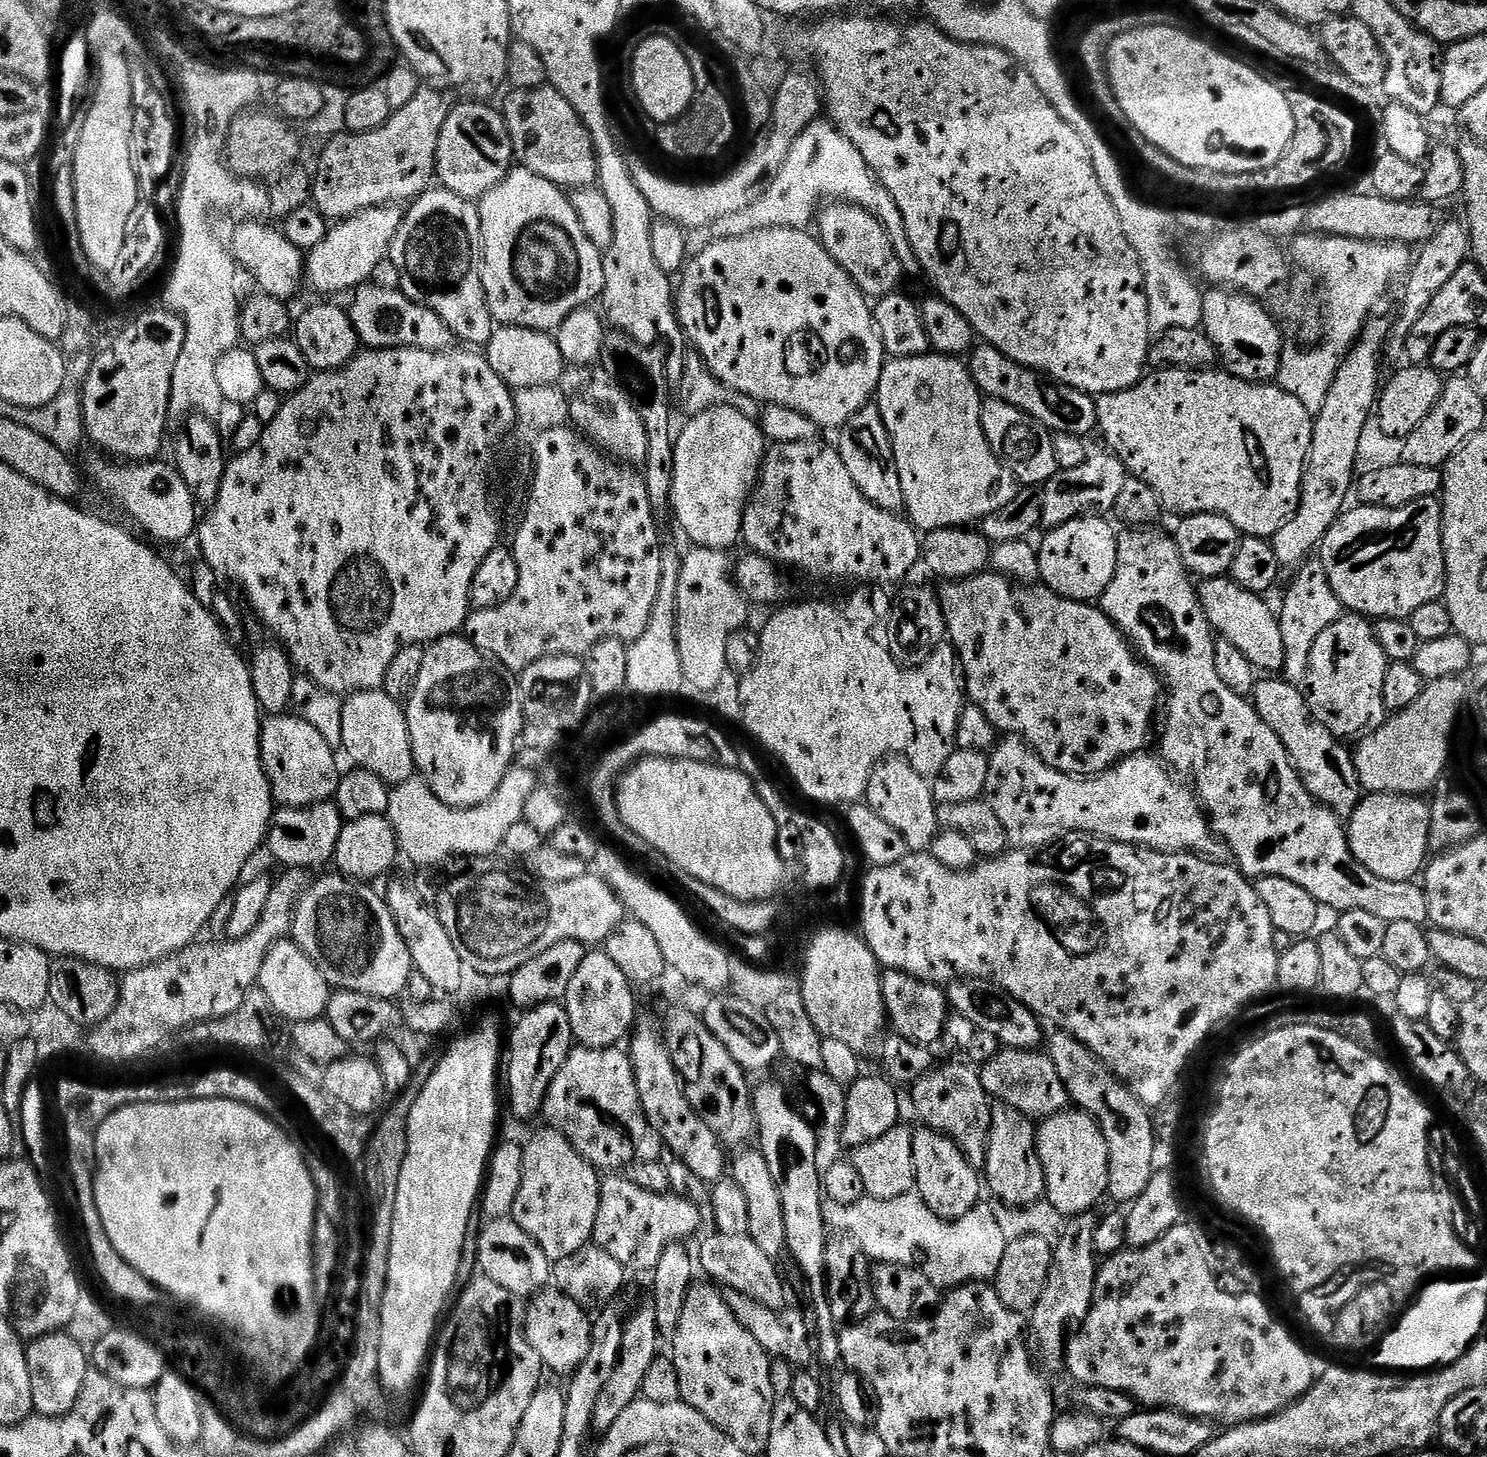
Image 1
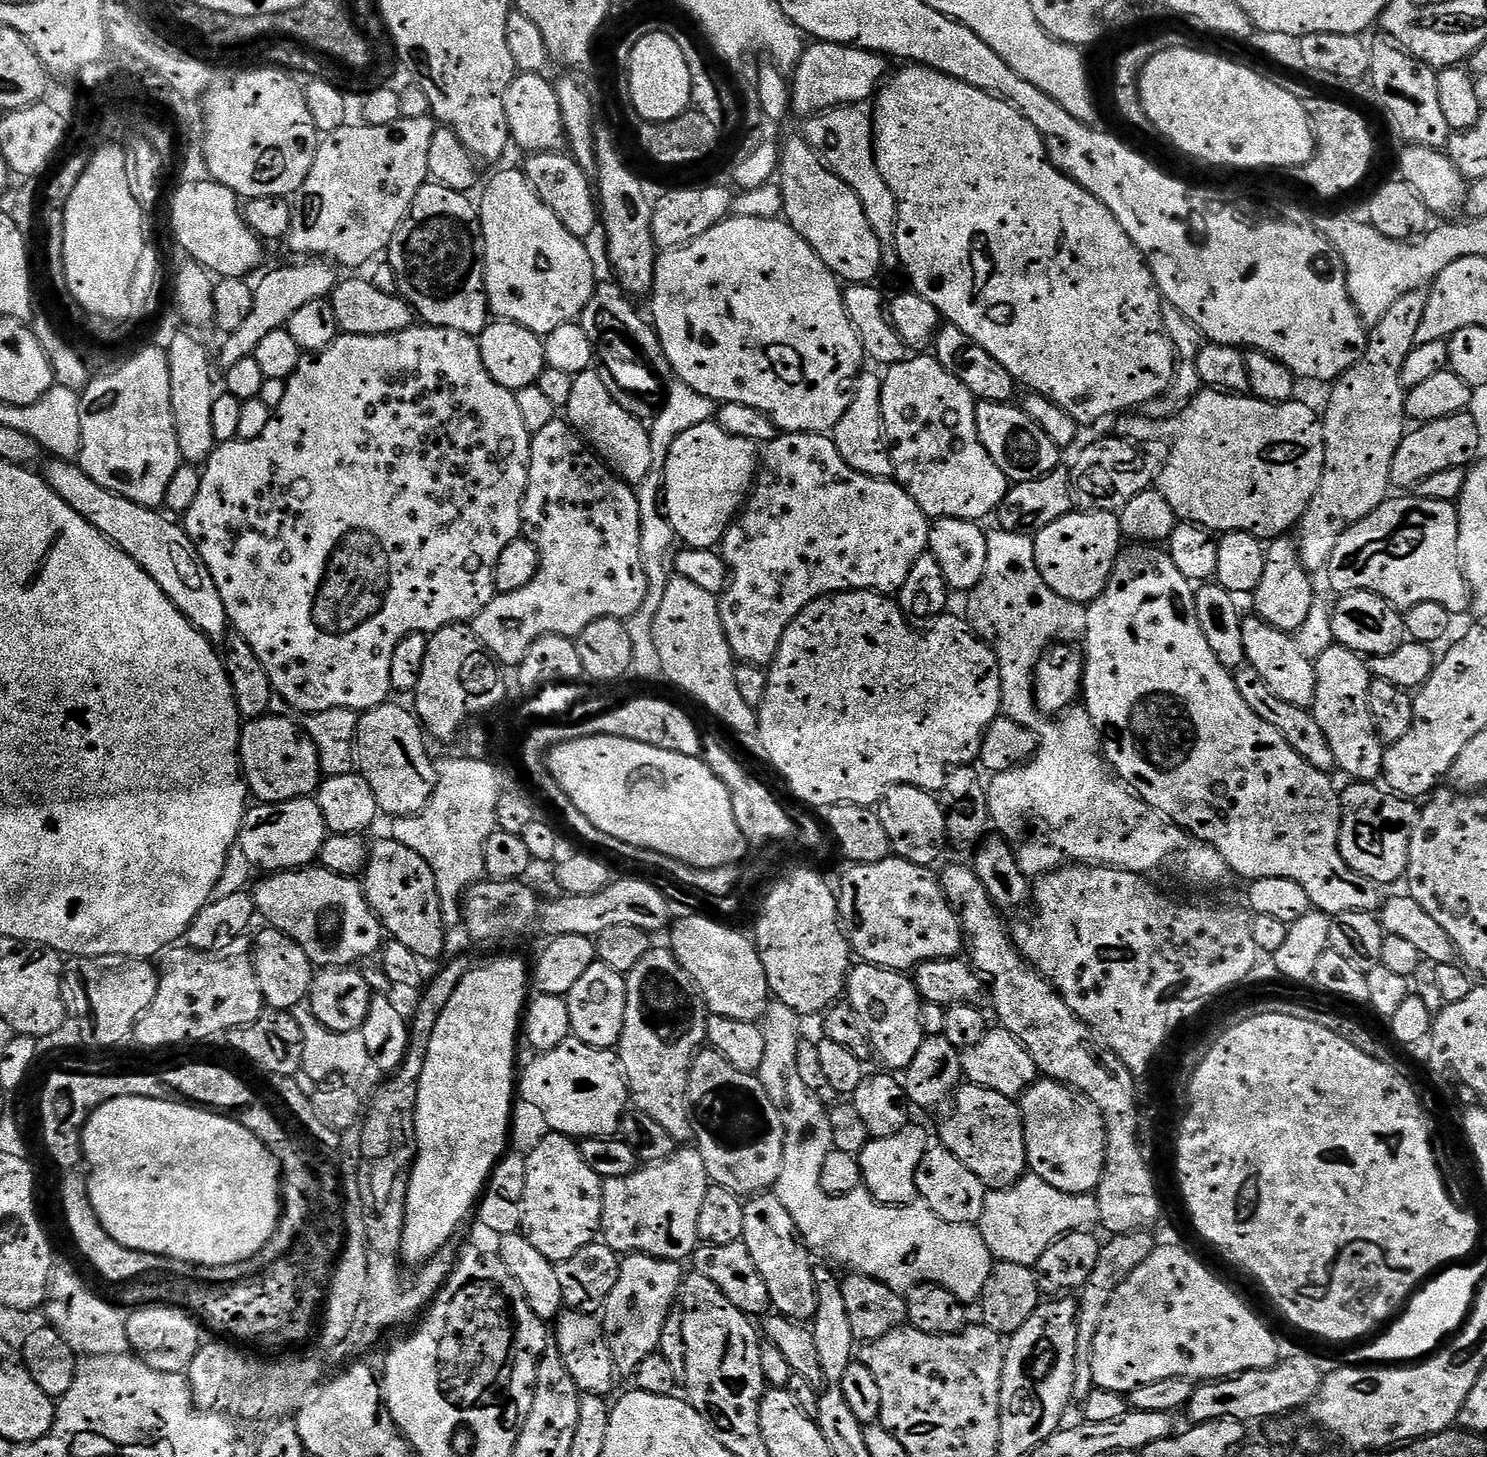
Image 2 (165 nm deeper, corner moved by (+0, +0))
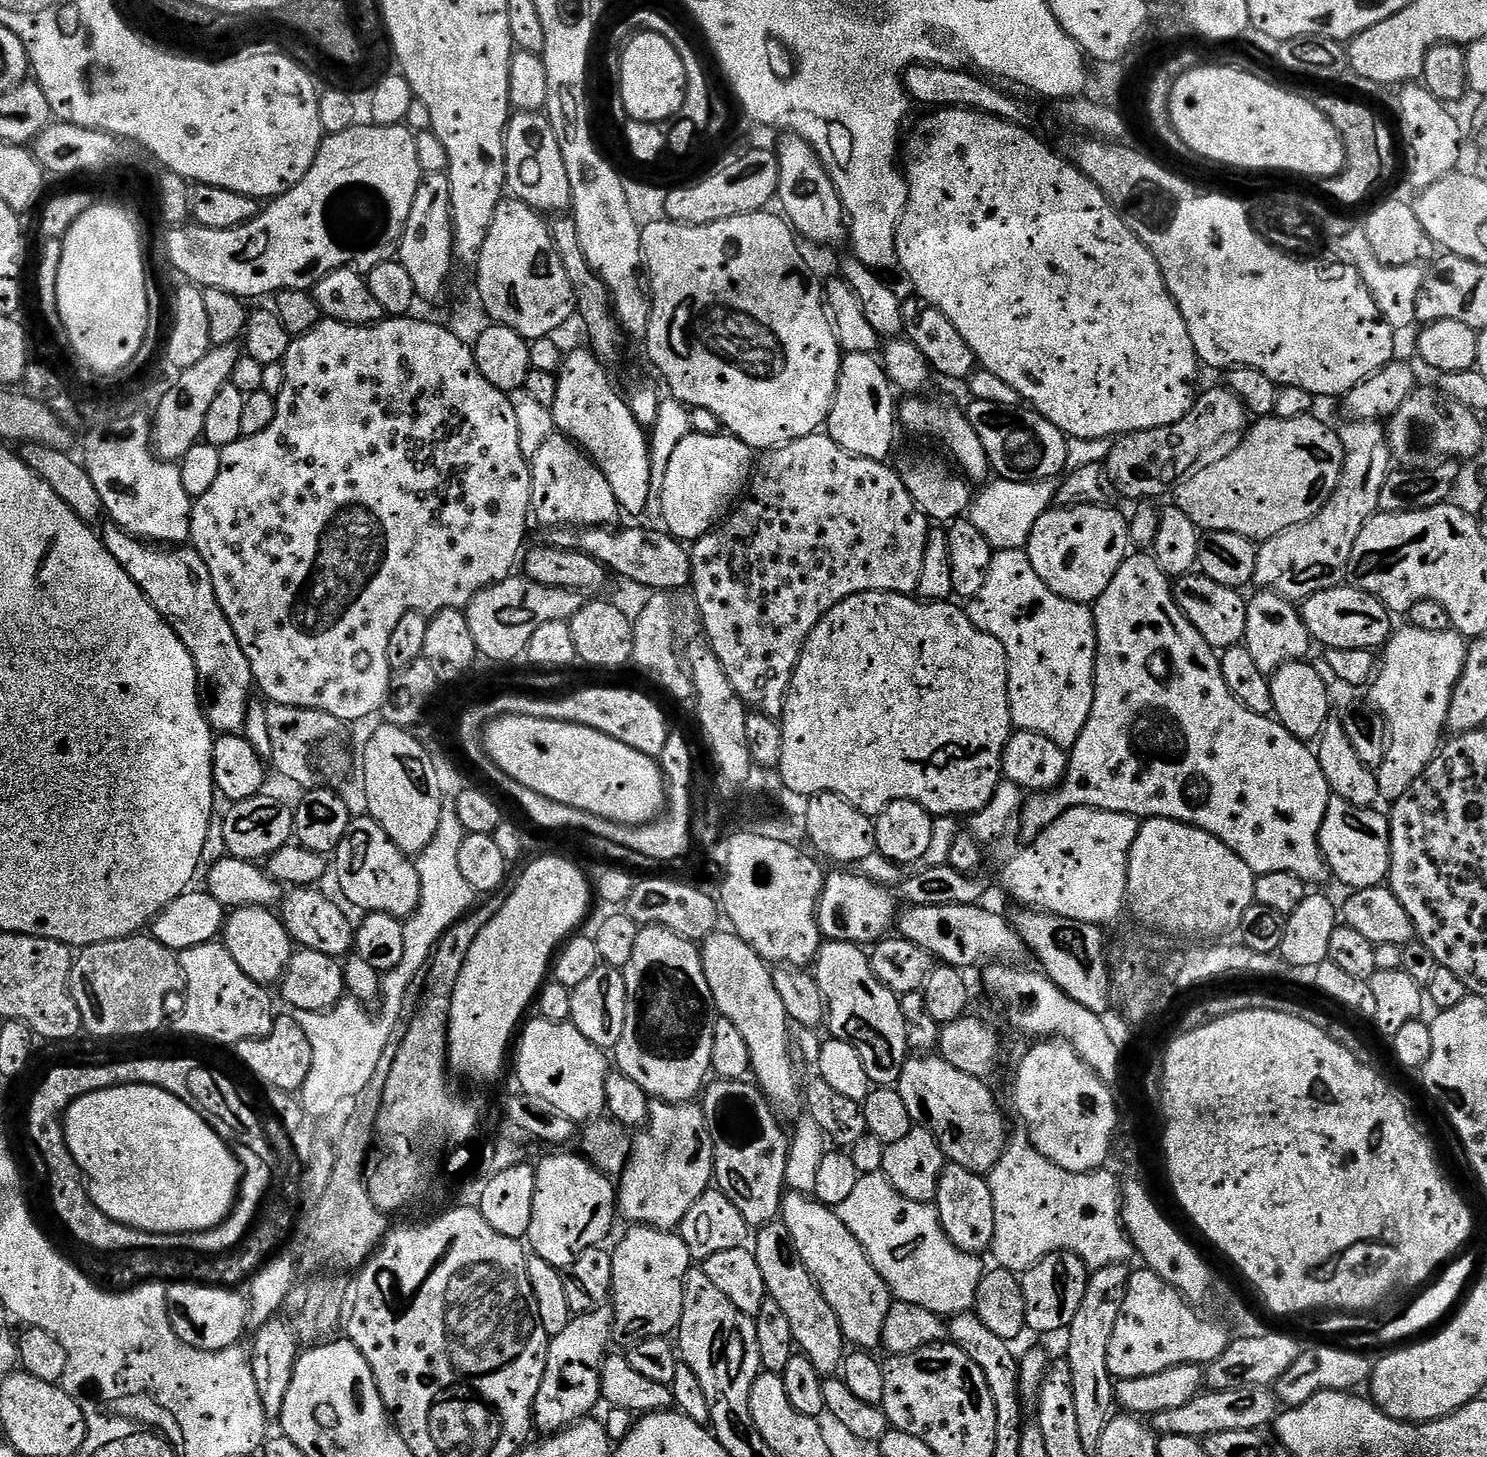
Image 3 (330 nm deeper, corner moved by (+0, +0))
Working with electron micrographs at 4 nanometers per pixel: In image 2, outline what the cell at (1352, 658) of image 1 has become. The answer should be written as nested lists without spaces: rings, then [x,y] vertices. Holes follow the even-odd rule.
[[[1334,642],[1314,663],[1316,689],[1310,711],[1318,726],[1322,726],[1330,750],[1334,750],[1336,768],[1344,771],[1352,782],[1379,781],[1384,770],[1386,745],[1372,726],[1368,699],[1374,677],[1368,670],[1365,657]]]

